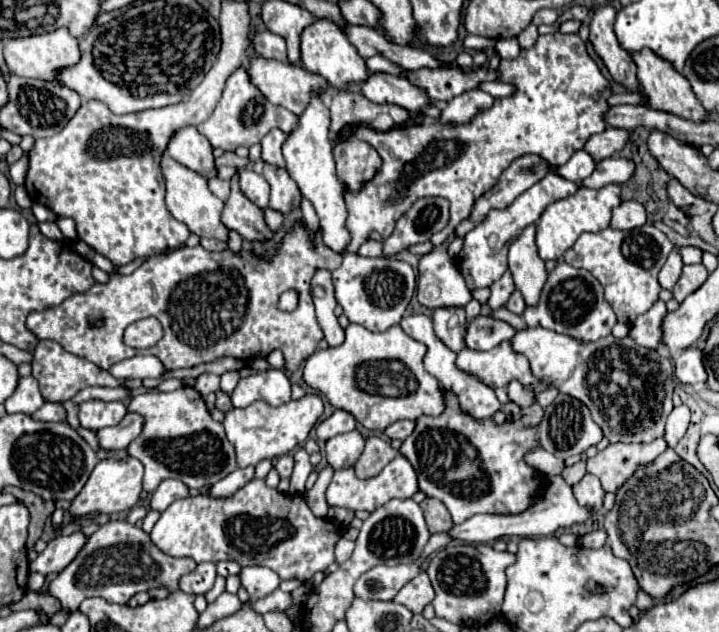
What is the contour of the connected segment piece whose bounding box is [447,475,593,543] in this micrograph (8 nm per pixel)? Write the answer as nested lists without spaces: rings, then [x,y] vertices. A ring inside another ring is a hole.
[[[555,475],[555,477],[547,479],[543,495],[527,511],[523,511],[519,515],[475,515],[461,525],[453,525],[447,531],[447,535],[451,539],[465,541],[465,543],[493,543],[495,539],[501,539],[507,535],[509,537],[513,537],[513,535],[515,537],[545,537],[545,535],[553,535],[557,529],[585,523],[589,517],[593,517],[593,509],[581,507],[573,497],[571,487],[563,481],[563,477]]]

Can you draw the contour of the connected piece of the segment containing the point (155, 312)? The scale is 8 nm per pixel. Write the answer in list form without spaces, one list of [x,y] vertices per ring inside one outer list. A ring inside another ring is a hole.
[[[297,221],[293,225],[293,229],[283,237],[281,247],[271,259],[253,255],[243,249],[237,253],[231,249],[213,253],[203,249],[201,245],[197,247],[183,245],[181,249],[173,249],[169,253],[161,253],[147,259],[131,275],[119,275],[113,271],[107,283],[95,283],[85,293],[73,293],[57,307],[29,313],[27,329],[37,339],[53,339],[65,351],[79,355],[99,365],[101,369],[109,369],[111,365],[129,359],[133,355],[147,355],[147,353],[159,357],[167,369],[183,369],[201,363],[211,363],[219,357],[235,357],[235,359],[251,361],[257,357],[267,357],[273,349],[281,349],[285,357],[283,371],[287,377],[291,377],[291,373],[317,351],[319,341],[323,339],[323,331],[317,323],[315,305],[311,299],[311,279],[317,269],[329,269],[329,271],[337,269],[341,265],[341,257],[343,253],[333,253],[329,247],[323,245],[321,229],[317,233],[311,233],[305,221]],[[289,289],[295,289],[299,293],[299,303],[291,313],[279,309],[279,295]],[[151,315],[159,317],[165,329],[163,339],[151,349],[127,347],[123,343],[123,331],[127,329],[127,325]],[[99,317],[103,319],[103,325],[91,327],[91,321]]]

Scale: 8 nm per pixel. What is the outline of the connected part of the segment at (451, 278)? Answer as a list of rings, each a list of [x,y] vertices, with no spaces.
[[[454,234],[450,235],[443,245],[435,247],[433,253],[423,255],[419,261],[417,301],[429,309],[465,307],[473,299],[461,271],[447,253],[454,239]]]

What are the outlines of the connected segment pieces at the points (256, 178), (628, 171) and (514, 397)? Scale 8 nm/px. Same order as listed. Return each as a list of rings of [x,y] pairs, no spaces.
[[[253,169],[239,171],[239,183],[241,191],[247,199],[251,199],[257,207],[267,207],[269,201],[269,183],[263,179],[263,175],[257,175]]]
[[[607,157],[603,161],[597,163],[597,169],[581,181],[581,185],[589,187],[589,189],[599,189],[599,187],[605,187],[609,183],[625,183],[631,179],[635,171],[635,165],[633,161],[627,161],[627,159],[621,159],[621,157]]]
[[[511,381],[507,385],[507,397],[509,401],[513,401],[519,407],[529,407],[535,403],[535,393],[533,389],[527,389],[525,385],[521,385],[519,381]]]

